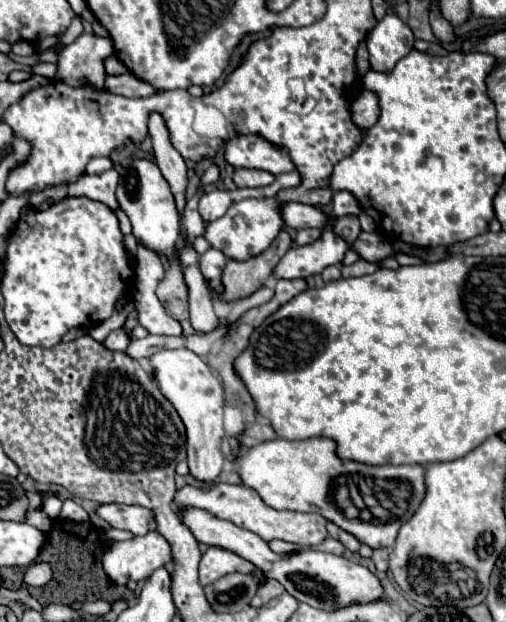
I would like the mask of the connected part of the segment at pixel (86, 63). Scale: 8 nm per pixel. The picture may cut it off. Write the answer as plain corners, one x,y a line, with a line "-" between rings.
80,34
72,44
58,54
56,78
68,86
104,88
104,60
114,52
110,38
96,34

